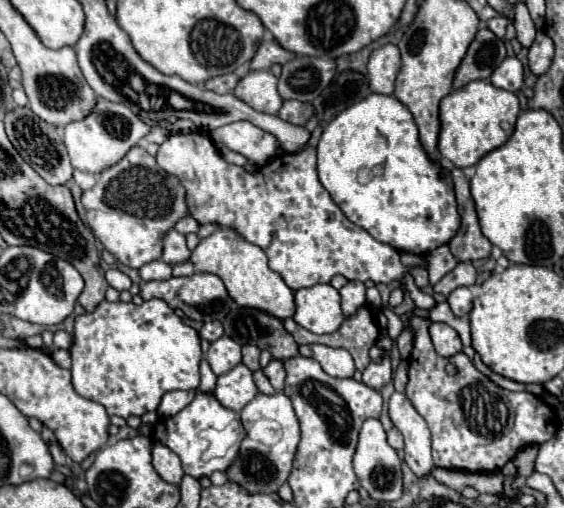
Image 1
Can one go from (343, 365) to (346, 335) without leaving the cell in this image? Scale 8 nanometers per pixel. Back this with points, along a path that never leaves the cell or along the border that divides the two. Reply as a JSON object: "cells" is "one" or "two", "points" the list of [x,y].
{"cells":"two","points":[[299,346],[303,344],[322,344],[327,345],[328,347],[346,349],[346,351],[349,351],[352,354],[355,363],[355,368],[357,370]]}

